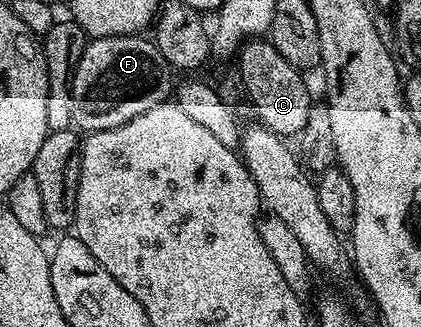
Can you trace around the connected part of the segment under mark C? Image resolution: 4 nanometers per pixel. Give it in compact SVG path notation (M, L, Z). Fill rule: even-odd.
M266 38L250 40L243 44L237 52L237 70L239 80L243 83L246 98L251 98L255 106L258 122L269 128L274 135L280 137L298 136L305 129L305 121L309 121L309 109L313 96L307 92L303 84L300 68L289 65L281 53Z

